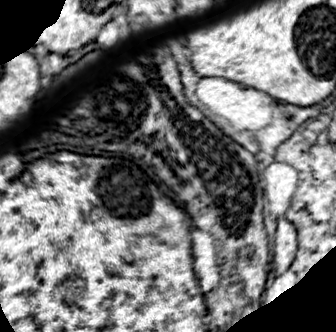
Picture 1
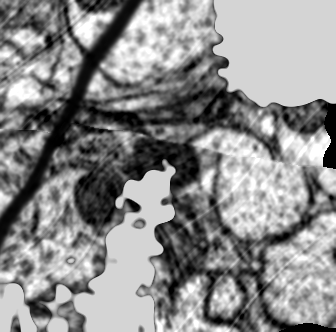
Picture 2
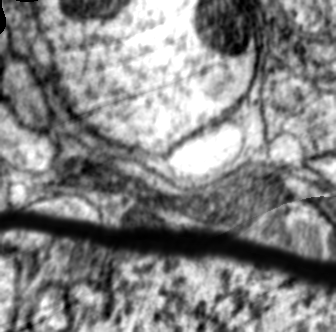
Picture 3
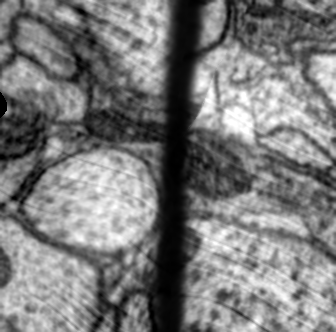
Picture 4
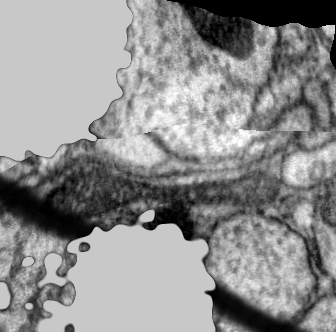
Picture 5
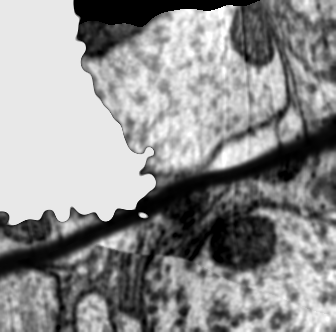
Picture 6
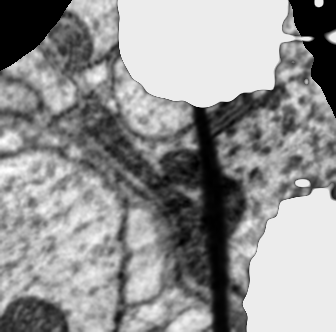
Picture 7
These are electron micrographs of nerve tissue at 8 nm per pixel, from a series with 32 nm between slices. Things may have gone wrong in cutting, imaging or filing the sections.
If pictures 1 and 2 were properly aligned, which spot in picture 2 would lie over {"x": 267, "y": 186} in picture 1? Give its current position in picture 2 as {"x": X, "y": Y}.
{"x": 26, "y": 104}

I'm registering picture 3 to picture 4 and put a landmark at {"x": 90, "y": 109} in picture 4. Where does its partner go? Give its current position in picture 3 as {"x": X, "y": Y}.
{"x": 54, "y": 156}

